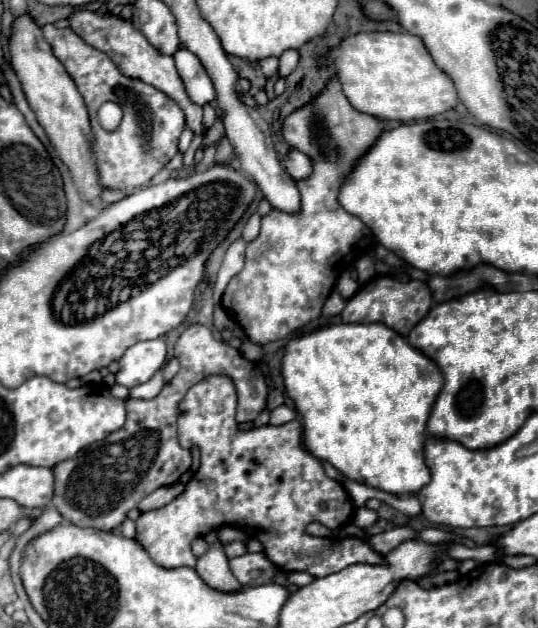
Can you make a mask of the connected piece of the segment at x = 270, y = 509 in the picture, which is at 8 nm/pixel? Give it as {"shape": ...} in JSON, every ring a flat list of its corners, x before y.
{"shape":[[225,374,205,376,185,394,179,404,179,440,181,446,199,446,201,466,181,496,137,518,137,542,159,566,195,566,191,542,213,528,231,524,257,538,265,548,265,556,281,570,303,570,317,578,339,572,345,568,345,554,309,556,307,552,315,550,315,536,309,536,305,526,309,524,309,504,315,502,315,496,349,494,339,482,325,476,321,460,301,448,299,420,239,432,236,407,236,389]]}

